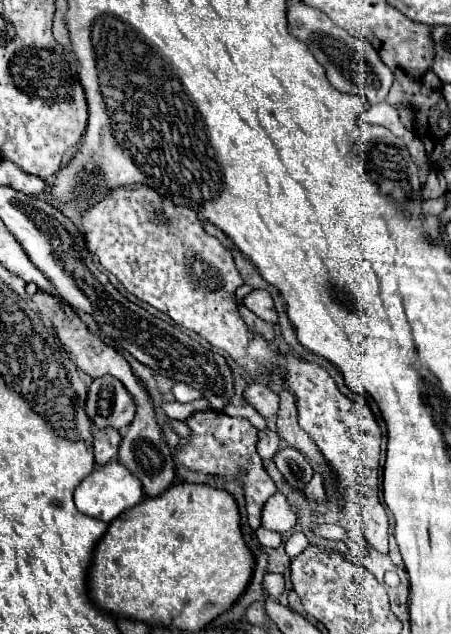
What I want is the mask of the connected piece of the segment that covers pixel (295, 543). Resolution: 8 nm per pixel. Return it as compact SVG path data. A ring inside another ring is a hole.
M297 530L297 532L293 532L293 534L291 534L291 538L285 542L285 552L293 558L293 556L297 556L297 552L305 550L307 546L309 546L309 542L307 542L305 534Z

